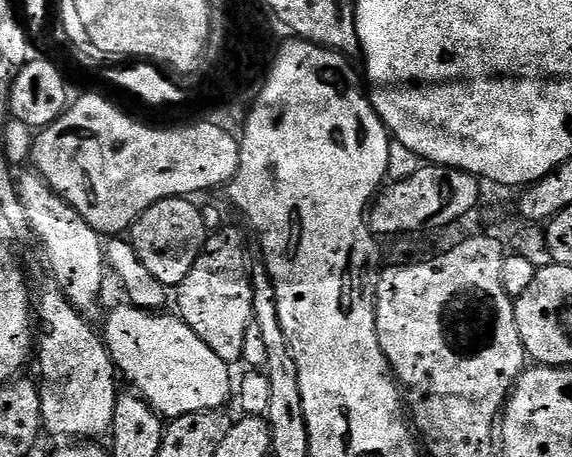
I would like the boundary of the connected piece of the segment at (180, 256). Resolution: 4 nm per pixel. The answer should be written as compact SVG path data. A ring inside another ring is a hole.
M165 198L147 208L131 227L131 241L135 252L139 252L139 260L143 260L151 276L170 288L181 285L205 247L207 231L201 210L193 202L196 201L189 198Z

